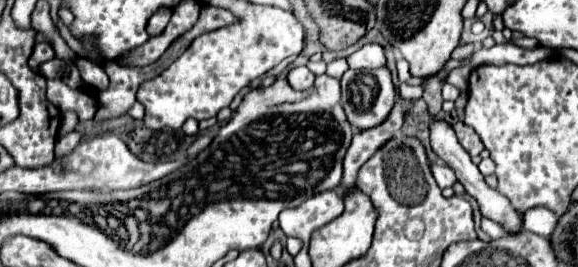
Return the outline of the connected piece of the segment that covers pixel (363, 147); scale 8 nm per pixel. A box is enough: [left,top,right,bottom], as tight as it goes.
[341,100,413,190]

